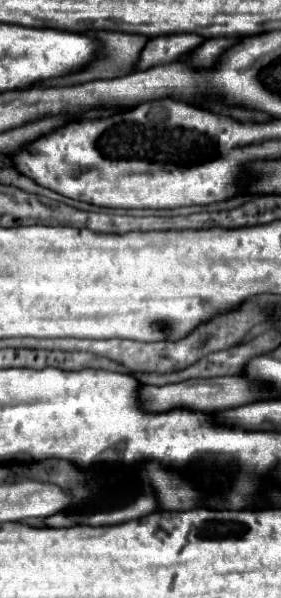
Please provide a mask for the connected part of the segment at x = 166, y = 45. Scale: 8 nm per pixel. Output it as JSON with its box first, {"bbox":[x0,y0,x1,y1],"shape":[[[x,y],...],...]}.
{"bbox":[139,34,203,70],"shape":[[[191,34],[157,36],[157,38],[149,40],[147,46],[143,48],[141,60],[139,60],[139,68],[147,70],[151,66],[175,62],[181,54],[185,54],[187,50],[191,50],[191,48],[195,48],[199,44],[203,44],[203,38],[201,36],[191,36]]]}

